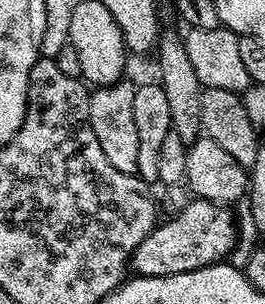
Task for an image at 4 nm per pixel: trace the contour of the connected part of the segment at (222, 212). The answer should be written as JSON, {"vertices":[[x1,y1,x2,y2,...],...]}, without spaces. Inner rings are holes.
{"vertices":[[193,198,183,210,165,221,158,223,151,234,133,249,130,267,136,275,169,277,171,274,190,273,208,264,222,263,237,246,237,217,232,207]]}

